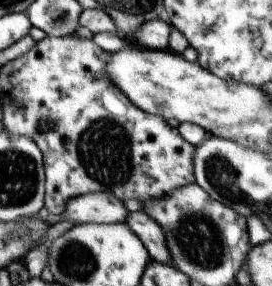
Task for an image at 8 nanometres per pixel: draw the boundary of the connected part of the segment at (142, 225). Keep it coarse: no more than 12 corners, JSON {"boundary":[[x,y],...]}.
{"boundary":[[144,212],[125,223],[151,260],[172,264],[163,231]]}

